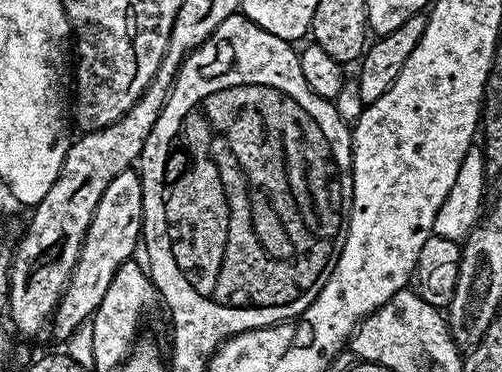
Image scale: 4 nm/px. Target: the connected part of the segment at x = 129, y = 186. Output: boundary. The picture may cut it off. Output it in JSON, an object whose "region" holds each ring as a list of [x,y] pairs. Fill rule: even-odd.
{"region":[[[130,169],[119,173],[119,177],[115,177],[115,181],[111,181],[111,185],[107,185],[107,189],[103,192],[103,197],[95,209],[95,217],[91,217],[91,225],[85,234],[73,276],[69,278],[67,289],[57,306],[57,314],[51,320],[51,332],[53,331],[55,338],[68,341],[80,327],[86,326],[92,320],[99,301],[103,301],[103,296],[106,295],[107,289],[111,285],[111,277],[115,277],[117,270],[134,258],[133,250],[136,247],[138,250],[141,238],[141,177],[136,170]]]}

